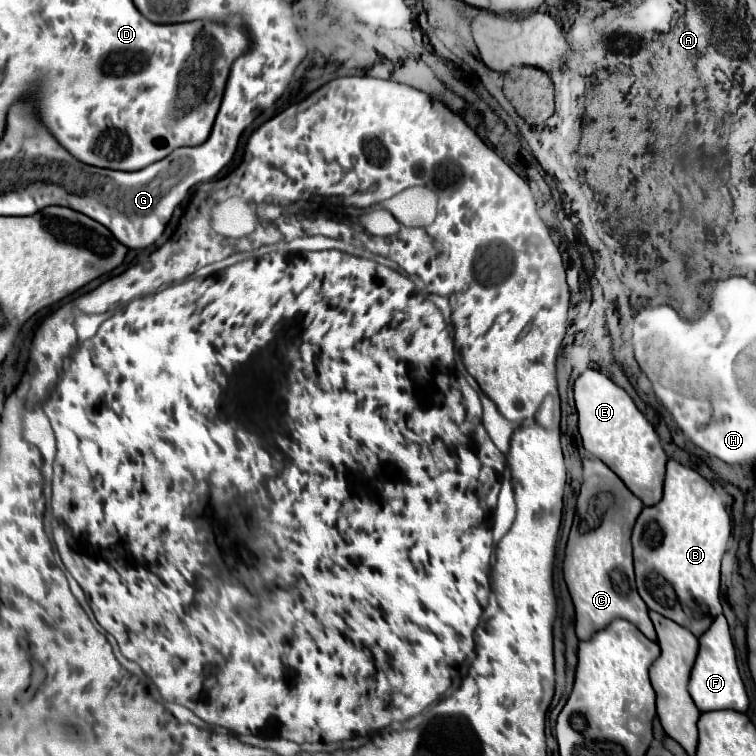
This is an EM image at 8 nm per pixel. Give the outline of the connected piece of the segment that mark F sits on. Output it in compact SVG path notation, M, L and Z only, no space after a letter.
M717 616L711 628L699 638L699 654L697 654L693 672L691 672L689 694L701 712L711 712L711 710L745 712L749 706L749 698L747 698L743 680L739 676L735 646L733 646L729 624L725 616Z

